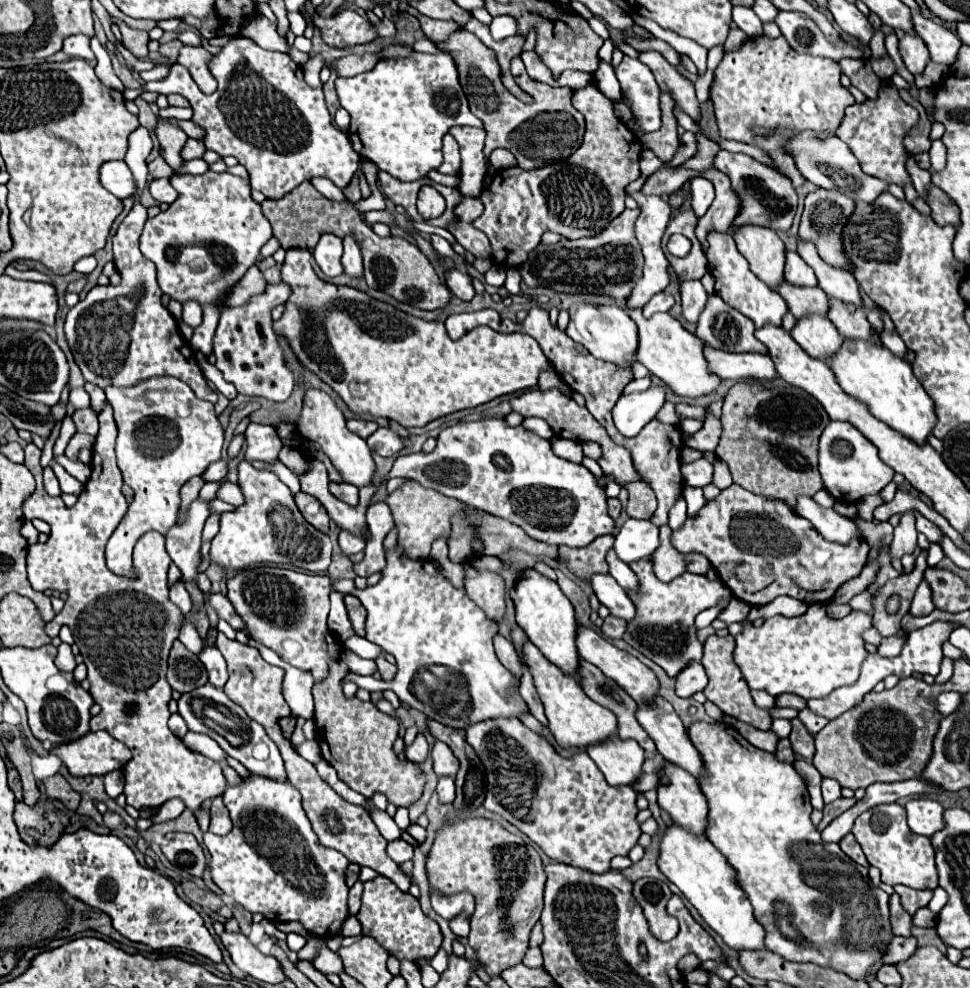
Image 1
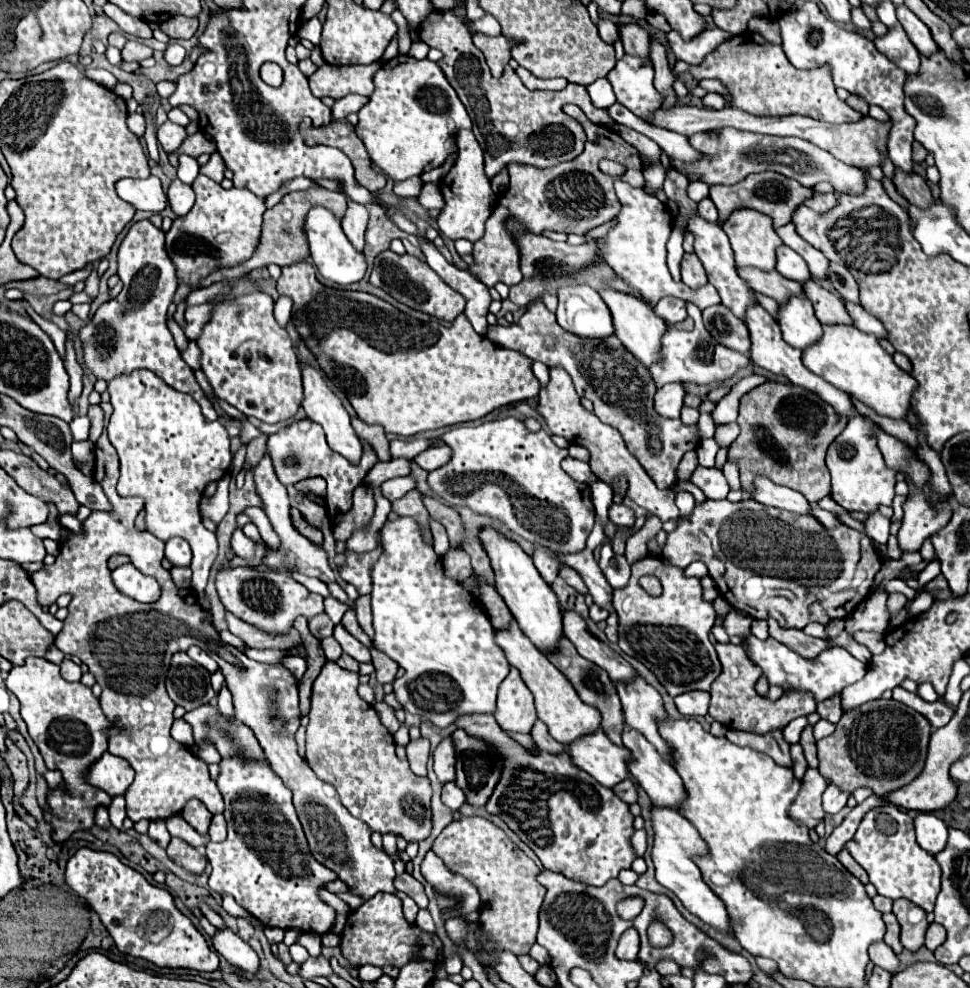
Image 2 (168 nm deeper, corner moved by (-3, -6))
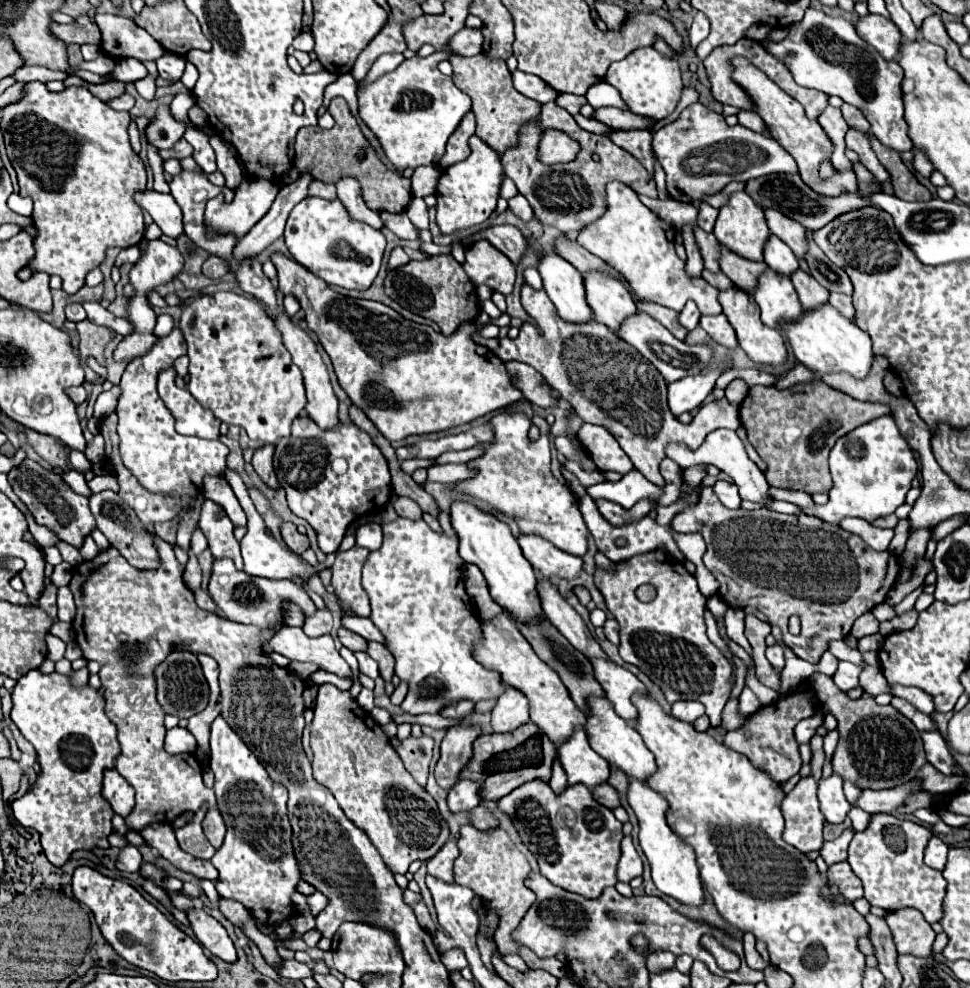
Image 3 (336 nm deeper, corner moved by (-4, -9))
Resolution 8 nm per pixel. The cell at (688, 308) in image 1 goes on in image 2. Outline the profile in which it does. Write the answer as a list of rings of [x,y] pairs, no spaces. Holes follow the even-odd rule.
[[[685,253],[681,261],[681,281],[691,289],[707,283],[707,275],[703,273],[703,265],[699,257],[695,257],[695,253]]]

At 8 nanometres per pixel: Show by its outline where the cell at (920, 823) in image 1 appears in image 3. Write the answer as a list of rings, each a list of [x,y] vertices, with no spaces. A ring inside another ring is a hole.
[[[932,836],[924,850],[924,862],[936,870],[942,870],[946,864],[946,854],[948,854],[948,846],[938,836]]]

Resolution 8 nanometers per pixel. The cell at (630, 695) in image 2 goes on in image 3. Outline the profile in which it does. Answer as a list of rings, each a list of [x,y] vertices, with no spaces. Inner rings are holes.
[[[592,660],[596,670],[596,680],[602,684],[606,698],[612,702],[618,716],[628,724],[636,724],[636,706],[632,704],[634,694],[646,694],[646,686],[626,668],[614,664],[612,660]]]

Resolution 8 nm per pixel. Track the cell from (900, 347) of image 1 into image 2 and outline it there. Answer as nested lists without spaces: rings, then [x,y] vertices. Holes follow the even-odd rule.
[[[845,301],[845,307],[847,307],[847,313],[849,313],[849,317],[853,319],[853,323],[855,323],[857,329],[861,329],[861,331],[865,331],[865,333],[873,333],[873,335],[879,337],[879,339],[885,337],[885,329],[883,329],[881,321],[875,319],[875,317],[871,317],[861,305],[851,303],[851,301]]]

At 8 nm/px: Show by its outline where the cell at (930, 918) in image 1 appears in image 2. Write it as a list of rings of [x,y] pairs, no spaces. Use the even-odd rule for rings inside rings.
[[[931,923],[925,935],[925,947],[929,951],[935,951],[943,941],[945,941],[945,929],[939,927],[939,923]]]

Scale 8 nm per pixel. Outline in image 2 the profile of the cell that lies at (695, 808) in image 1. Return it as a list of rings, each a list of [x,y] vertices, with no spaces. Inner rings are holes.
[[[629,725],[623,727],[623,733],[621,733],[621,739],[623,739],[623,747],[627,747],[631,751],[631,761],[627,763],[627,769],[631,773],[631,777],[635,781],[639,781],[639,785],[645,789],[645,793],[649,795],[649,799],[655,803],[655,805],[671,805],[673,809],[679,807],[679,801],[683,801],[683,783],[679,781],[675,769],[669,765],[667,759],[663,759],[657,749],[635,729],[631,729]]]

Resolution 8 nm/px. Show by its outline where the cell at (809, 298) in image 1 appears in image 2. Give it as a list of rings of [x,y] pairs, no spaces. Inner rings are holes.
[[[737,267],[737,273],[739,273],[741,279],[747,281],[747,285],[753,291],[763,293],[763,295],[775,299],[777,303],[787,301],[787,297],[791,297],[791,293],[803,293],[799,283],[783,277],[777,271],[761,271],[761,269],[755,269],[755,267],[739,269]]]

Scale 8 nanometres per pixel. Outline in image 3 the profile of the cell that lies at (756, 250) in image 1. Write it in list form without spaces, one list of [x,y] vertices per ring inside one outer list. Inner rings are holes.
[[[734,192],[728,200],[726,206],[720,208],[716,226],[714,226],[714,236],[722,246],[732,250],[734,254],[752,260],[752,262],[762,262],[764,260],[764,244],[772,236],[766,220],[764,220],[764,210],[754,204],[754,200],[746,192]]]

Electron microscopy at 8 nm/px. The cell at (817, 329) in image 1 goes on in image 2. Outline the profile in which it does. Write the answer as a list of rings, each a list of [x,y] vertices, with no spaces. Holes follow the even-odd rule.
[[[793,295],[787,303],[779,305],[777,323],[783,339],[797,349],[813,345],[821,333],[821,323],[813,315],[811,301],[803,295]]]

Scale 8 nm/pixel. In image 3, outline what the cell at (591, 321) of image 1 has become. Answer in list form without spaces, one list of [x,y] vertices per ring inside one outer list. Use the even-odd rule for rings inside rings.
[[[544,256],[540,260],[538,272],[544,280],[544,290],[556,306],[562,320],[574,324],[586,324],[594,320],[592,308],[584,298],[582,274],[560,256]]]

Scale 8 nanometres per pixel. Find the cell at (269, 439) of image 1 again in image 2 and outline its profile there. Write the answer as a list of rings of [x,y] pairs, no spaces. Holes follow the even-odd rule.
[[[311,419],[293,421],[291,425],[279,429],[275,435],[271,435],[269,441],[267,441],[267,455],[273,459],[275,473],[277,473],[279,481],[283,485],[297,485],[299,481],[309,479],[309,477],[323,477],[327,481],[327,495],[325,497],[319,497],[319,495],[313,495],[313,493],[307,493],[307,497],[327,511],[331,523],[333,523],[335,515],[347,513],[351,509],[353,491],[359,485],[363,485],[365,475],[379,461],[375,451],[371,447],[367,447],[363,451],[363,457],[361,457],[359,463],[355,463],[355,465],[349,463],[345,457],[341,457],[339,453],[329,449],[327,441],[323,437],[323,427],[313,423]]]

